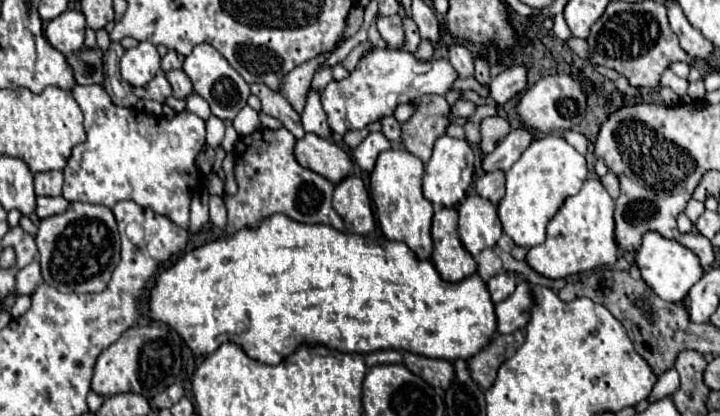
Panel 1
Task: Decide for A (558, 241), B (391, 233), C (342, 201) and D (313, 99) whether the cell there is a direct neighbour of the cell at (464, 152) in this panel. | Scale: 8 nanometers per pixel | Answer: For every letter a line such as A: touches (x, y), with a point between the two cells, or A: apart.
A: apart
B: touches (422, 189)
C: apart
D: apart

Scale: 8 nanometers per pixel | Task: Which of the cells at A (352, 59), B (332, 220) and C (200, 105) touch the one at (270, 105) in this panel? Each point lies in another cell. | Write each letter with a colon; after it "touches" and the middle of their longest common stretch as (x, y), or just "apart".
A: apart
B: touches (289, 130)
C: apart

